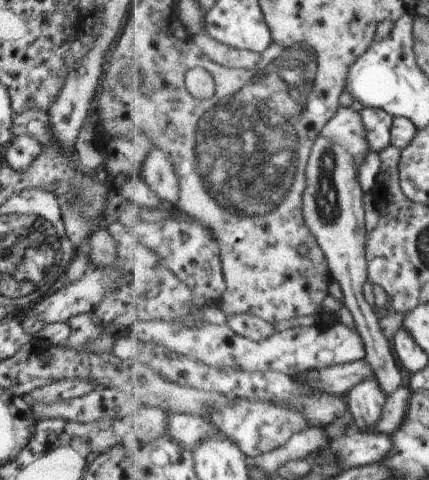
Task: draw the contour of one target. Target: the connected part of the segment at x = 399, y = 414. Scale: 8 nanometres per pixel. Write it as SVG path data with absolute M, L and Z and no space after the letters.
M402 386L394 394L387 398L385 412L382 414L381 424L377 432L383 434L394 434L404 426L406 417L409 416L412 391L410 386Z

